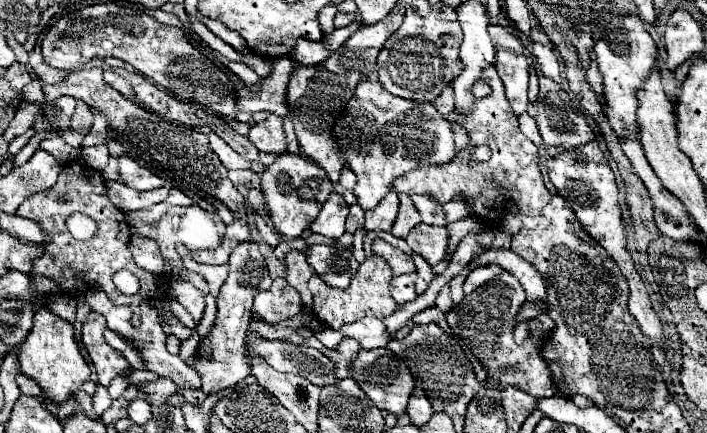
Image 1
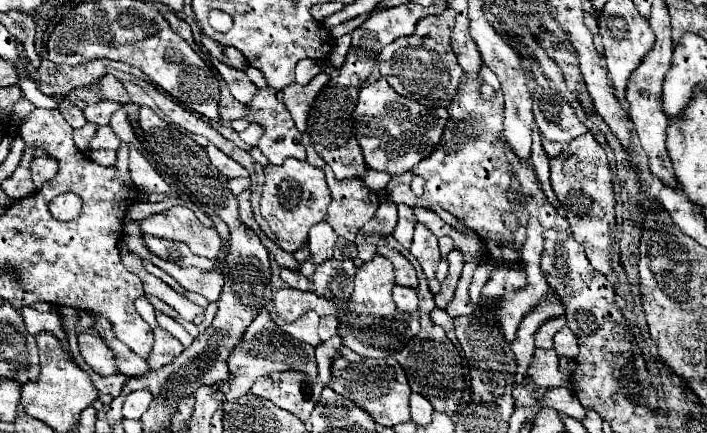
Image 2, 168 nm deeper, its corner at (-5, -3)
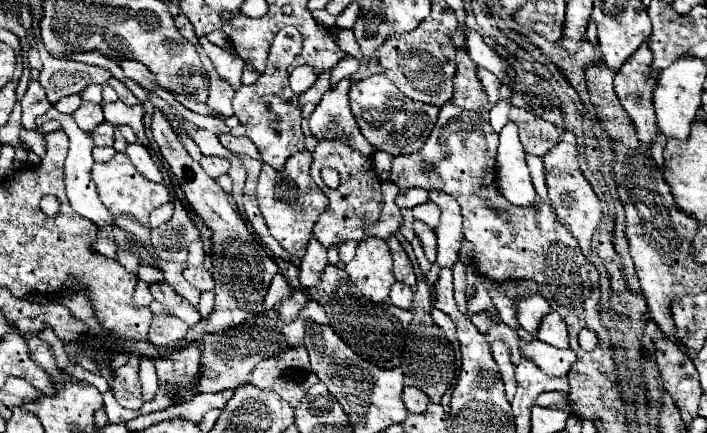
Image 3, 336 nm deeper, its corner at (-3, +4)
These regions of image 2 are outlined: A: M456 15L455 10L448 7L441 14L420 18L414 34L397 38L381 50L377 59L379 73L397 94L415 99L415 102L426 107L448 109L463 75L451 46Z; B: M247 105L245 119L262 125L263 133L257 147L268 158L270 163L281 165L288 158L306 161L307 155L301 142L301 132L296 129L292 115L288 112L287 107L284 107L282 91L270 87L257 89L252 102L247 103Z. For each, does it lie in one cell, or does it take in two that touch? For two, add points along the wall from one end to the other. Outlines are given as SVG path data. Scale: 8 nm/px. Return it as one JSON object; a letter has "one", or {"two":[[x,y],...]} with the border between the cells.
{"A":"one","B":"one"}

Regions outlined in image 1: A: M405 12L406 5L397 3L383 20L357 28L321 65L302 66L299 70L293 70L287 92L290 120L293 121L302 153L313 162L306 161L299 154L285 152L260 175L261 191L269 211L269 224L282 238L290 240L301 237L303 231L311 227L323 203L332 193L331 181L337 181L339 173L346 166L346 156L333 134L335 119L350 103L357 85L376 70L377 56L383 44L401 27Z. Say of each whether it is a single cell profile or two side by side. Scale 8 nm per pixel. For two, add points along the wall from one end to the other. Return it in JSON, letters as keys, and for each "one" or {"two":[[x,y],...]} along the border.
{"A":{"two":[[313,162],[316,162],[326,172],[326,176],[330,181]]}}

